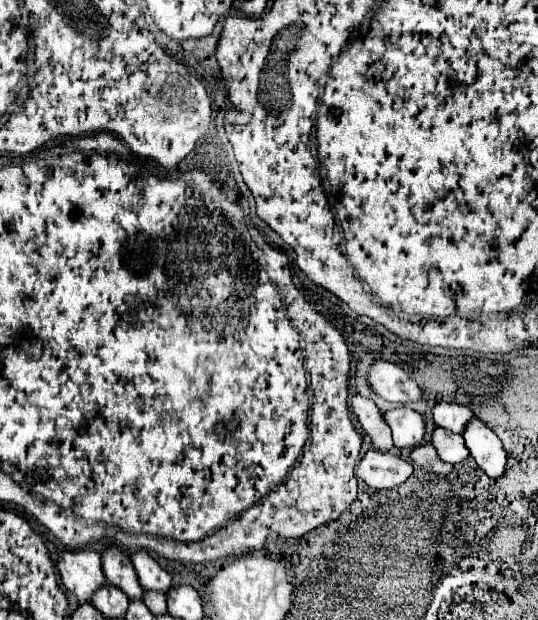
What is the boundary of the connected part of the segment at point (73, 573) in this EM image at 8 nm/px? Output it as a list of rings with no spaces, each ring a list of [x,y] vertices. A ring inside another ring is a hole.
[[[93,548],[59,552],[57,568],[63,586],[73,592],[81,602],[89,602],[91,594],[105,580],[105,574],[101,570],[101,558]]]

